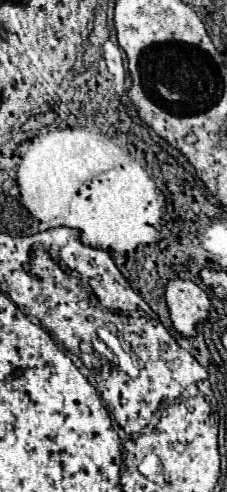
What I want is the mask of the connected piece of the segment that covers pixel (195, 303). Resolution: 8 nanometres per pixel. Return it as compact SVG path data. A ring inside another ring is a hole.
M176 279L168 283L166 303L170 309L172 327L182 337L194 337L196 325L210 313L210 299L206 291L188 279Z

